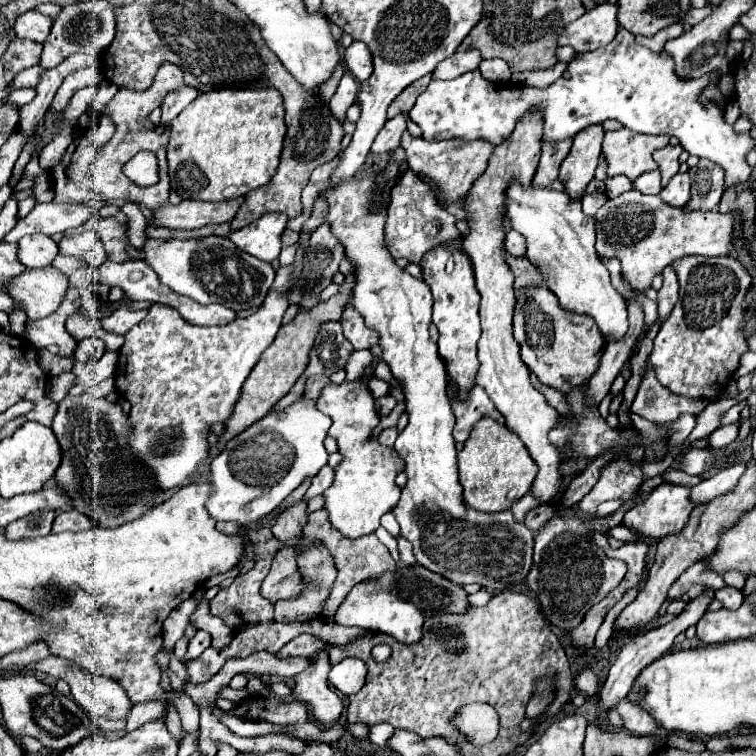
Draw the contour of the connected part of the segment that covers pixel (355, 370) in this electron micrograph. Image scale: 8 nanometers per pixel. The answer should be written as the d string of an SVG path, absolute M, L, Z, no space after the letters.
M354 351L348 357L346 365L346 381L356 381L364 374L364 367L372 361L370 351Z

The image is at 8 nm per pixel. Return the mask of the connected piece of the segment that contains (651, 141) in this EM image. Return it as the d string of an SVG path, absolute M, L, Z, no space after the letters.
M622 127L620 131L606 131L602 153L608 161L608 177L626 175L634 181L638 175L656 169L652 153L668 145L668 135L642 135Z

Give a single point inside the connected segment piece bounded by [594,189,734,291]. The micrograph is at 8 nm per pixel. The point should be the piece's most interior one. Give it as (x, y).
(642, 231)

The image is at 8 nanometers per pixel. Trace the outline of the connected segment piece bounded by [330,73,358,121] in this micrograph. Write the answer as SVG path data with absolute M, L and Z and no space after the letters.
M344 73L344 77L340 79L340 85L338 85L334 97L330 99L330 109L332 109L332 113L334 113L340 121L344 121L346 109L354 103L356 91L358 91L356 79L354 79L350 73Z

